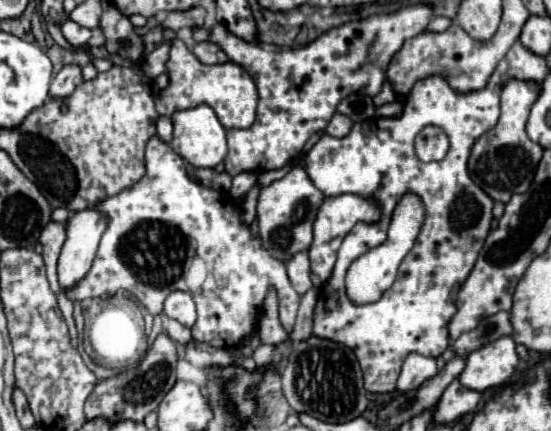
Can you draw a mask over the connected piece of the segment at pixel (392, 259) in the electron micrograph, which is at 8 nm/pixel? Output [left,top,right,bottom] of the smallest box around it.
[346,193,424,305]

